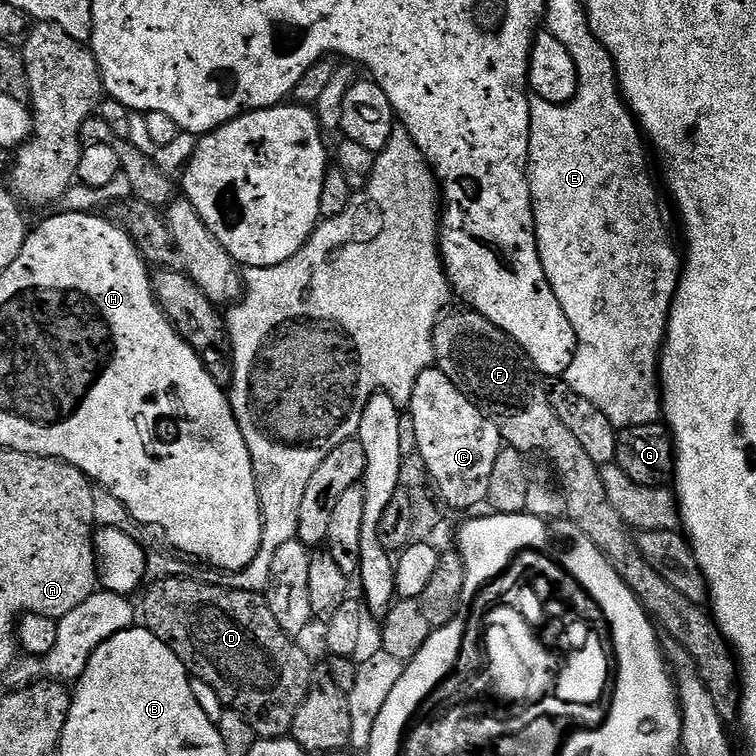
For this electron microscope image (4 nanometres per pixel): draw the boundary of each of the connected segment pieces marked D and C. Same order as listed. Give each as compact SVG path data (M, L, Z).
M164 576L156 578L152 585L147 585L148 593L144 596L142 624L148 628L166 646L178 654L182 666L186 666L188 675L193 680L206 682L214 694L224 703L225 709L242 714L246 722L262 740L279 740L292 731L294 714L298 706L312 689L312 660L296 645L297 641L278 626L278 618L268 605L267 595L250 590L220 588L215 582L199 584L188 576Z
M430 367L418 374L418 382L414 386L412 400L406 405L407 415L414 418L414 431L418 433L416 443L417 453L420 454L434 482L440 492L440 499L450 509L452 508L476 508L483 505L488 499L490 490L490 474L494 471L494 461L498 458L502 441L496 421L481 410L442 370L438 367Z

